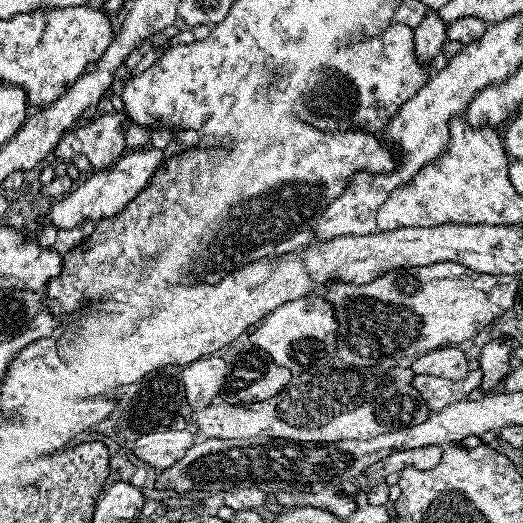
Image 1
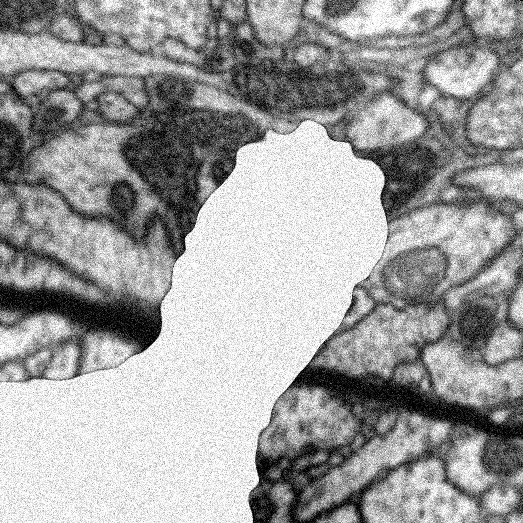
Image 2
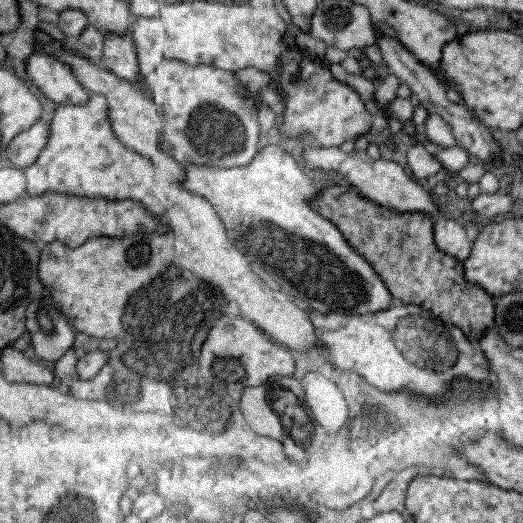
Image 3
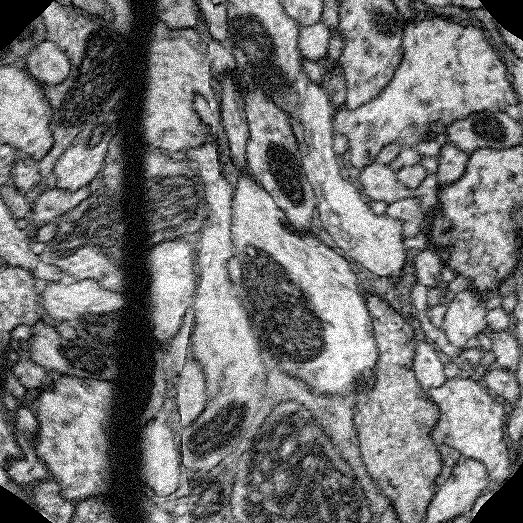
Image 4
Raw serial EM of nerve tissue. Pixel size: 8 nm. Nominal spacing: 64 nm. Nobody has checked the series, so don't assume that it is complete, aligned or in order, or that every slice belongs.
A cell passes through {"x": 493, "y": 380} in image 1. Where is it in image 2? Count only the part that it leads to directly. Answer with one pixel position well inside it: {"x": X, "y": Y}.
{"x": 60, "y": 107}

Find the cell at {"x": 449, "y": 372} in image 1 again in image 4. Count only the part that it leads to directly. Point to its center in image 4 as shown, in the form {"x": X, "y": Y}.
{"x": 45, "y": 231}

